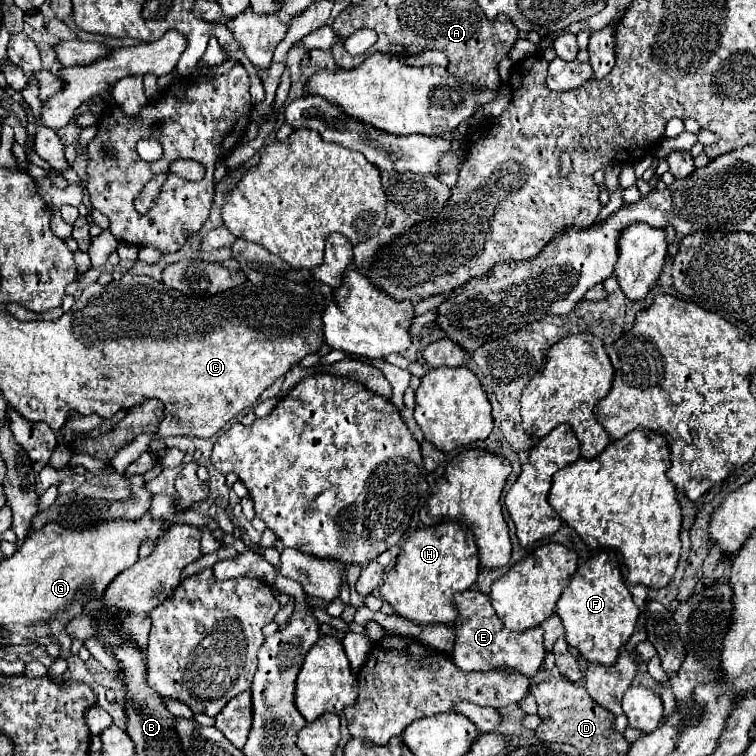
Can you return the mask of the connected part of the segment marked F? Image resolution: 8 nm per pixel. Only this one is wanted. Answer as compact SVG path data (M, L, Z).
M604 550L588 558L578 566L570 584L564 588L556 614L560 616L566 628L566 642L588 662L614 664L620 648L632 636L638 620L638 606L632 600L632 594L626 588L626 582L620 574L620 560L614 550Z

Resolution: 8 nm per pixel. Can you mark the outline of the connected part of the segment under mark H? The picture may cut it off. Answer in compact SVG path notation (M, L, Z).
M442 522L430 528L420 528L406 538L396 566L386 574L380 586L380 596L396 614L420 626L440 622L452 624L458 614L454 594L472 588L478 580L478 572L480 560L472 530L460 522Z

